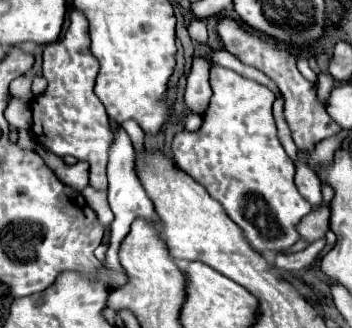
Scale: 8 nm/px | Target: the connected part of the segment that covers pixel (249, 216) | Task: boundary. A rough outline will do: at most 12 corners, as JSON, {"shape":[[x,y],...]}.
{"shape":[[212,63],[176,165],[244,231],[284,253],[316,207],[276,137],[276,95]]}

